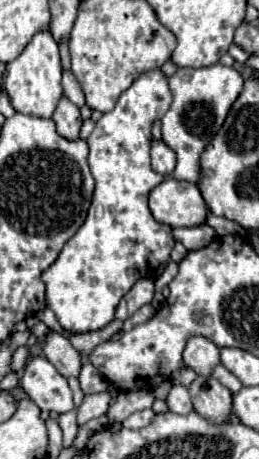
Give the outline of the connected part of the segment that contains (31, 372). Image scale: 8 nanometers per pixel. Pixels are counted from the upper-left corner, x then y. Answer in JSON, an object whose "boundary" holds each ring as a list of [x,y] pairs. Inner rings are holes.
{"boundary":[[[33,356],[27,362],[21,386],[27,396],[45,412],[65,414],[75,408],[67,380],[55,370],[55,366],[47,358]]]}

